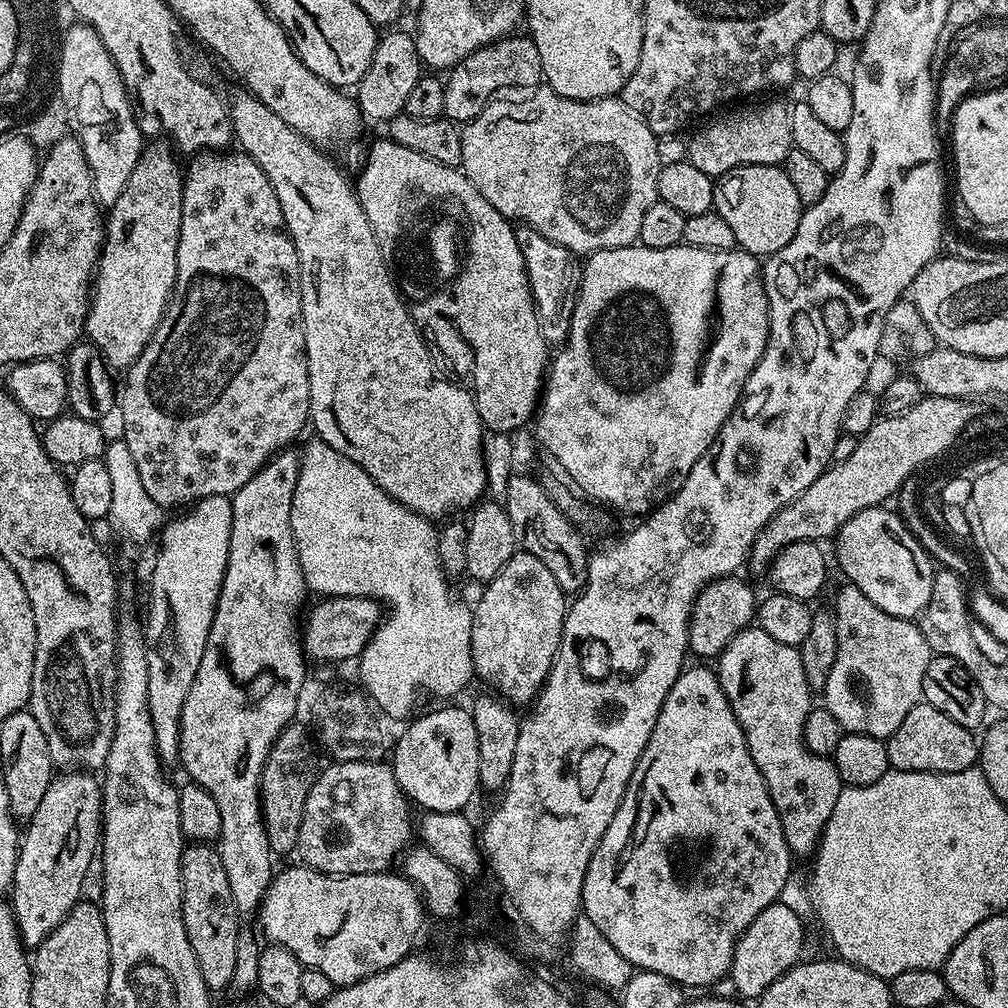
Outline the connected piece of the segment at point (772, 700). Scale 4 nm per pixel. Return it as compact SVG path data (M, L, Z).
M749 626L722 649L715 661L714 671L720 679L721 690L734 710L734 718L738 718L738 726L742 726L750 758L754 758L754 766L758 766L766 782L766 790L770 790L770 798L782 822L782 834L786 834L786 846L792 851L793 857L811 857L820 842L820 835L824 833L826 822L830 822L830 814L838 802L842 785L831 759L812 753L804 744L804 727L814 709L814 690L808 685L806 670L802 670L799 647L786 646L786 642L770 638L766 630Z

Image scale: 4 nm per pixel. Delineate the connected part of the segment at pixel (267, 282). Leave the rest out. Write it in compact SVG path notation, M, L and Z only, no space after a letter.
M205 150L205 151L203 151L203 152L201 152L201 153L199 153L199 154L196 154L196 155L193 155L193 156L192 156L192 157L191 157L191 160L192 160L192 165L190 165L190 166L189 166L189 168L188 168L188 165L187 165L187 168L186 168L186 175L185 175L185 176L184 176L184 197L183 197L183 198L182 198L182 226L181 226L181 227L180 227L180 241L179 241L179 242L178 242L178 270L177 270L177 271L176 271L176 281L175 281L175 282L174 282L174 290L173 290L173 291L172 291L172 295L171 295L171 297L170 297L170 299L169 299L169 302L168 302L168 307L167 307L167 308L165 308L165 309L164 309L164 315L163 315L163 316L161 316L161 317L160 317L160 322L159 322L159 324L157 324L157 325L156 325L156 330L155 330L155 332L153 332L153 334L152 334L152 337L151 337L151 338L150 338L150 339L149 339L149 340L148 340L148 344L147 344L147 345L146 345L146 347L144 347L144 348L143 348L143 350L141 350L141 352L140 352L140 356L139 356L139 357L138 357L138 358L137 358L137 360L135 360L135 361L134 361L134 362L133 362L133 364L132 364L132 365L131 365L131 366L130 366L130 367L129 367L129 368L127 368L127 369L126 369L126 375L125 375L125 376L128 376L128 377L126 377L126 378L125 378L125 380L124 380L124 388L123 388L123 384L122 384L122 391L121 391L121 392L120 392L120 393L119 393L119 396L118 396L118 416L119 416L119 412L120 412L120 416L121 416L121 418L122 418L122 419L124 419L124 433L122 433L122 439L123 439L123 440L124 440L124 442L125 442L125 444L126 444L126 446L128 446L128 447L129 447L129 448L130 448L130 453L131 453L131 457L133 457L133 458L134 458L134 461L135 461L135 465L136 465L136 466L138 466L138 473L139 473L139 477L140 477L140 478L142 478L142 485L143 485L143 489L145 489L145 490L146 490L146 493L147 493L147 494L150 494L150 498L152 498L152 499L153 499L153 500L154 500L154 502L156 502L156 503L157 503L157 504L158 504L158 506L159 506L159 507L160 507L160 508L162 508L162 509L163 509L163 510L169 510L169 508L176 508L176 507L178 507L178 506L179 506L179 504L184 504L184 505L183 505L183 506L191 506L191 505L193 505L193 504L195 504L195 503L196 503L196 501L198 501L198 500L201 500L201 499L202 499L202 498L206 498L206 497L207 497L207 496L227 496L227 497L231 497L231 495L232 495L232 493L234 493L234 492L236 492L236 491L237 491L237 490L238 490L238 489L240 489L240 488L241 488L241 487L242 487L242 486L246 486L246 482L250 482L250 478L254 478L254 474L258 474L258 470L262 470L262 466L263 466L263 465L264 465L264 464L267 464L267 463L268 463L268 461L269 461L269 460L271 460L271 459L272 459L272 457L273 457L273 456L275 456L275 455L276 455L276 453L277 453L277 452L283 452L283 451L285 451L285 449L287 449L287 448L288 448L288 447L289 447L289 446L292 446L292 443L294 443L294 442L295 442L295 440L296 440L296 435L298 435L298 434L299 434L299 432L300 432L300 431L302 431L302 430L303 430L303 428L304 428L304 424L305 424L305 428L306 428L306 425L307 425L307 424L308 424L308 423L309 423L309 420L310 420L310 417L309 417L309 415L308 415L308 411L309 411L309 410L310 410L310 382L309 382L309 381L308 381L308 359L307 359L307 358L306 358L306 334L305 334L305 333L304 333L304 315L303 315L303 314L302 314L302 294L301 294L301 293L300 293L300 263L299 263L299 262L298 262L298 254L297 254L297 253L296 253L296 247L295 247L295 246L294 246L294 242L293 242L293 241L292 241L292 239L291 239L291 238L290 238L290 234L289 234L289 233L288 233L288 227L287 227L287 226L286 226L286 225L284 225L284 215L283 215L283 214L282 214L282 206L281 206L281 205L280 205L280 203L279 203L279 202L278 202L278 194L274 194L274 186L270 186L270 178L266 178L266 174L265 174L265 173L264 173L264 172L263 172L263 170L261 170L261 168L260 168L260 167L258 167L258 165L256 165L256 164L255 164L255 162L254 162L254 161L253 161L253 160L252 160L252 159L250 159L250 158L249 158L249 156L246 156L246 155L244 155L244 153L243 153L243 151L240 151L240 150L235 150L235 151L236 151L236 152L216 152L216 151L220 151L220 150Z

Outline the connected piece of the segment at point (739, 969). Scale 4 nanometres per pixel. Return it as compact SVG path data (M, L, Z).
M785 902L766 906L754 922L740 936L732 955L730 980L744 996L759 998L782 974L796 967L801 959L800 951L804 948L804 924L800 916Z

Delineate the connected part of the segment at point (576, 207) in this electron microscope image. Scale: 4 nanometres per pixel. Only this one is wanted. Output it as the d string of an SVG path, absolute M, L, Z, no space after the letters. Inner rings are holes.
M540 86L535 89L525 100L500 100L504 98L496 98L484 105L483 110L478 113L475 118L466 125L463 125L460 137L462 138L462 171L470 178L470 182L474 182L474 186L478 190L478 194L482 194L482 198L486 198L486 202L490 202L490 206L494 206L494 210L498 210L498 214L502 214L506 219L513 222L519 222L523 227L542 234L546 238L550 238L550 242L558 242L558 246L566 246L571 252L577 254L591 254L600 252L604 248L627 248L635 245L640 238L642 230L642 217L645 216L646 210L650 210L650 206L655 204L658 199L658 174L662 167L658 158L658 137L655 132L650 130L650 126L646 126L646 122L634 110L630 110L630 106L624 104L623 99L616 96L607 96L605 100L571 100L570 98L562 98L553 88Z

